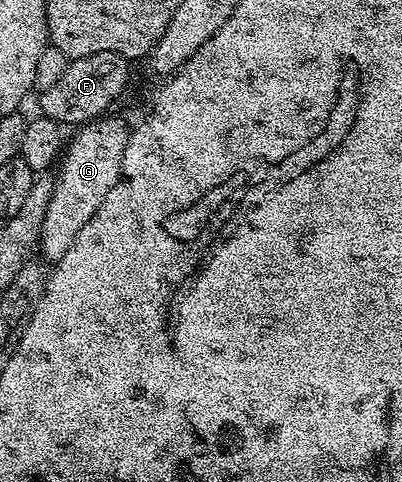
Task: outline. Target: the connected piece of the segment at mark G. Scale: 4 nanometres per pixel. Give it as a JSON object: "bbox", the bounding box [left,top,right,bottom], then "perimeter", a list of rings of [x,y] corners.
{"bbox":[40,115,132,262],"perimeter":[[[114,115],[100,116],[97,120],[81,125],[75,131],[78,133],[71,140],[69,137],[65,145],[64,155],[56,168],[54,193],[48,202],[40,241],[40,252],[50,262],[57,262],[68,250],[68,246],[76,242],[76,234],[84,230],[88,218],[92,218],[96,210],[100,210],[100,202],[108,198],[108,190],[112,190],[112,186],[116,186],[122,177],[124,146],[128,146],[132,128]]]}

